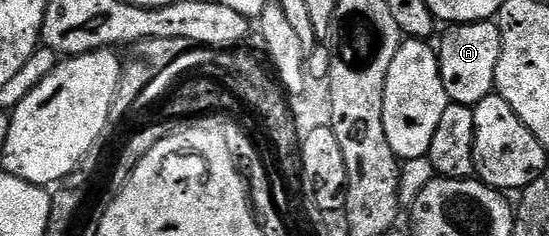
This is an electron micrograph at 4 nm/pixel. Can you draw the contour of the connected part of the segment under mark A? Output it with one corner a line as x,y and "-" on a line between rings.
477,20
471,24
455,24
445,30
442,45
437,45
436,51
446,99
455,104
479,104
495,91
496,66
502,53
498,25
494,20

